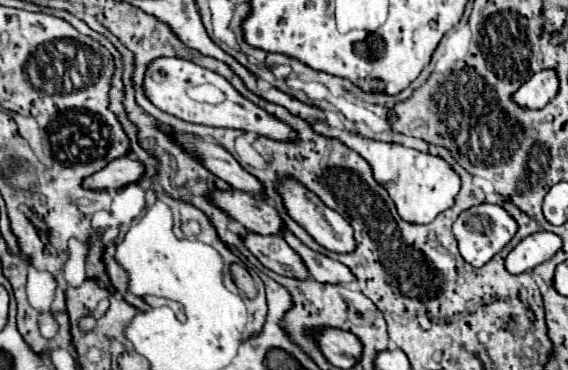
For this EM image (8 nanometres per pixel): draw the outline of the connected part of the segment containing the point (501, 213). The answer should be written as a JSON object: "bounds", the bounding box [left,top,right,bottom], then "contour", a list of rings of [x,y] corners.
{"bounds":[452,203,518,267],"contour":[[[482,203],[478,207],[470,207],[462,211],[452,227],[452,233],[458,241],[460,255],[474,267],[486,265],[498,251],[504,249],[504,245],[514,237],[516,231],[518,231],[516,219],[504,207],[490,205],[490,203]]]}

